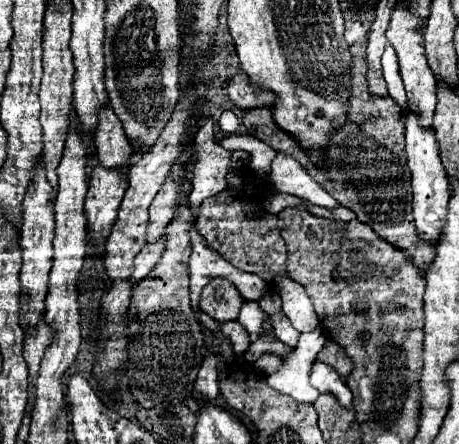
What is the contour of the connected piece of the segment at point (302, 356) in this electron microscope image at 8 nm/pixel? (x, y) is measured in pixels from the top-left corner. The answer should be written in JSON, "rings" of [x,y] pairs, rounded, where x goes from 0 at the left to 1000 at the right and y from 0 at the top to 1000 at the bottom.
{"rings":[[[697,734],[684,748],[654,752],[654,770],[645,788],[614,806],[610,833],[584,842],[584,865],[614,883],[636,892],[654,905],[684,905],[693,896],[688,874],[675,865],[675,829],[684,820],[688,797],[710,779],[715,748]]]}

